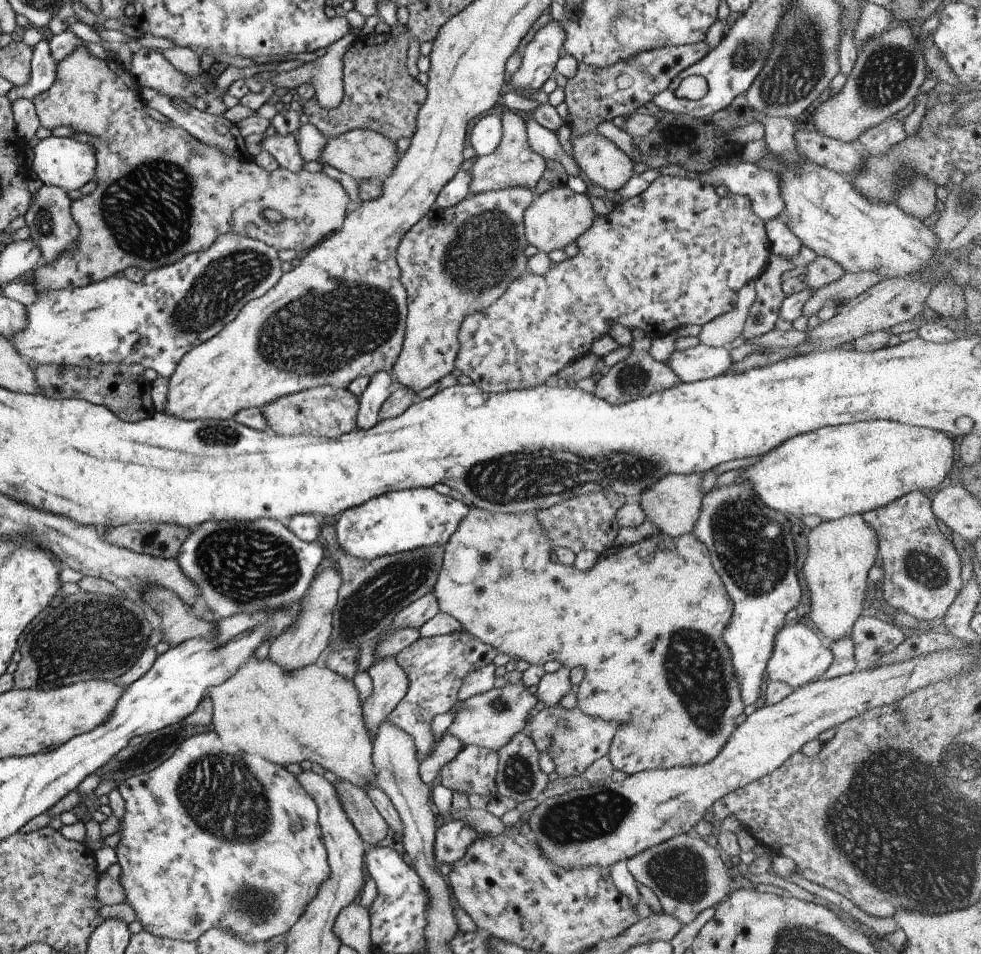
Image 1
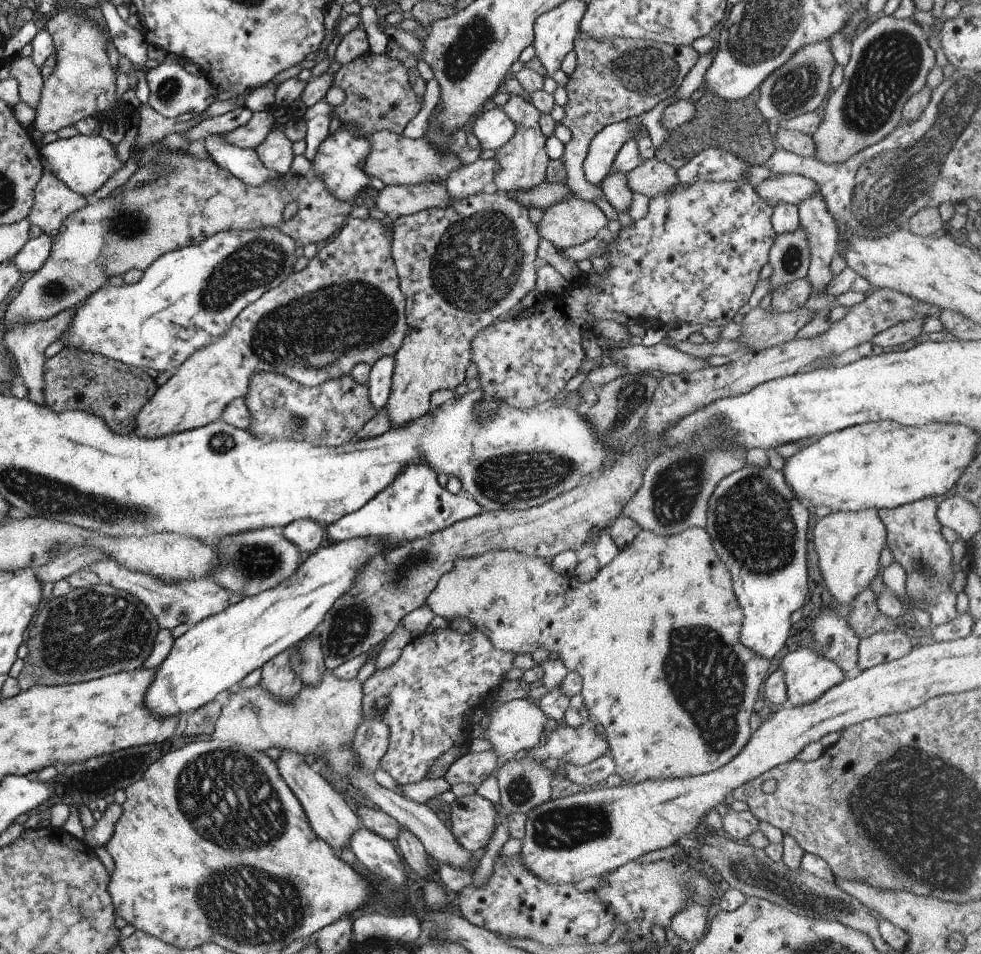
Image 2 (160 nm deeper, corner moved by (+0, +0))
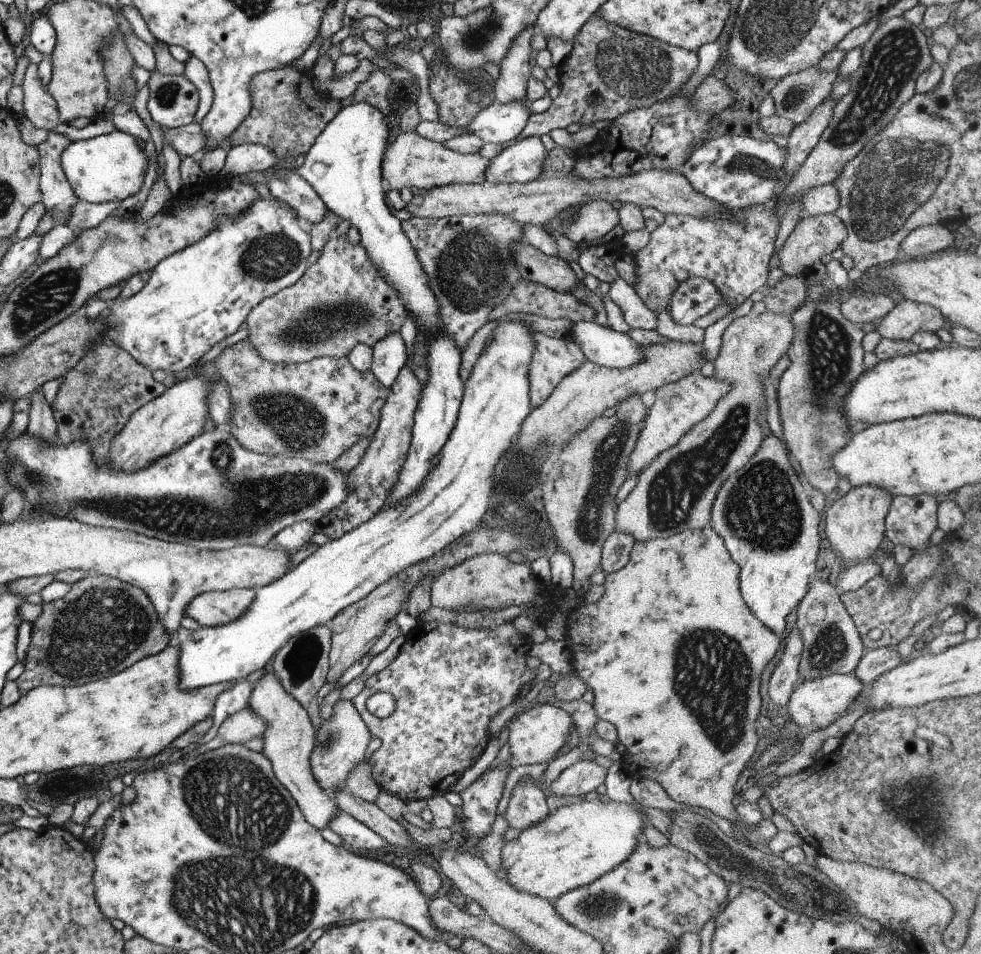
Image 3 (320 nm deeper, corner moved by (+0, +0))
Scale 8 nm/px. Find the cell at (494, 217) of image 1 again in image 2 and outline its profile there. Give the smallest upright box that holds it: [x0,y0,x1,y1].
[382,192,539,429]

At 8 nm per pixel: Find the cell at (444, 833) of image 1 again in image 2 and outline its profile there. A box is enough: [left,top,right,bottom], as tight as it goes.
[449,793,496,854]

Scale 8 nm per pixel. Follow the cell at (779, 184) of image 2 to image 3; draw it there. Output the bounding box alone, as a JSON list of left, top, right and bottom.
[800,183,839,216]

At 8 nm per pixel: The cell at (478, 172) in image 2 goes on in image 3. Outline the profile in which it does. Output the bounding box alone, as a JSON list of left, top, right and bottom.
[484,135,547,184]

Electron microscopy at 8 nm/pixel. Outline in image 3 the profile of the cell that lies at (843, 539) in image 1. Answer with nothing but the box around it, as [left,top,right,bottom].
[825,485,892,567]

